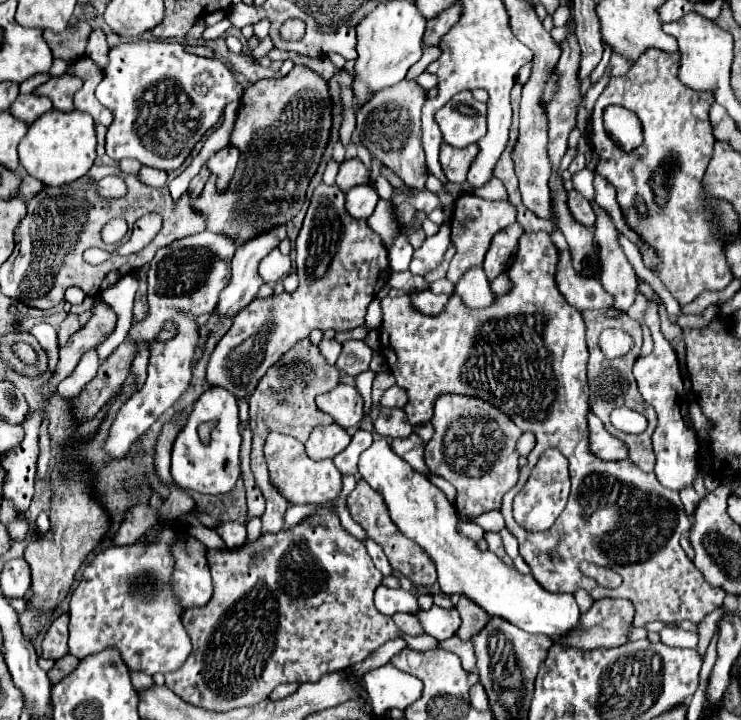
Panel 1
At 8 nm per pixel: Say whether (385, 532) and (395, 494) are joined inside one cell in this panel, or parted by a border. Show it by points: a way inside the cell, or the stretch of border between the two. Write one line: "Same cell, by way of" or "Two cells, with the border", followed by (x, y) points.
Two cells, with the border (376, 491), (381, 494), (383, 501), (387, 504), (387, 511), (390, 513), (391, 521), (394, 521), (395, 527), (399, 529), (399, 533), (405, 536)

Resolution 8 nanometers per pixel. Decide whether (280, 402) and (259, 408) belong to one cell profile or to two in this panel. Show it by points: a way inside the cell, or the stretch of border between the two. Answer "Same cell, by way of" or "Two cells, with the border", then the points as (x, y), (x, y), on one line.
Same cell, by way of (271, 399)

